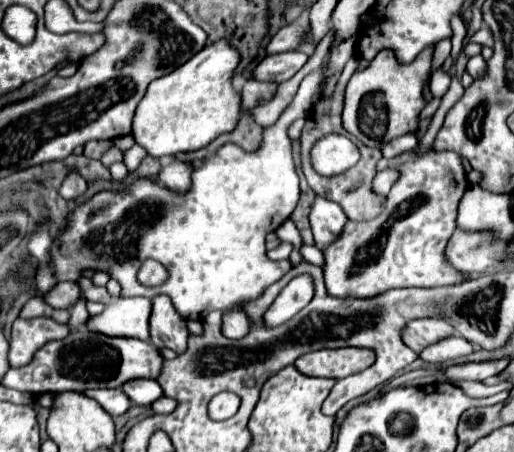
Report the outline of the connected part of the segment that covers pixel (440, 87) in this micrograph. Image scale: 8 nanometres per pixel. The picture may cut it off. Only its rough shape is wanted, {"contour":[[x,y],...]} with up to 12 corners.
{"contour":[[436,70],[430,82],[432,96],[442,98],[448,92],[450,76]]}

